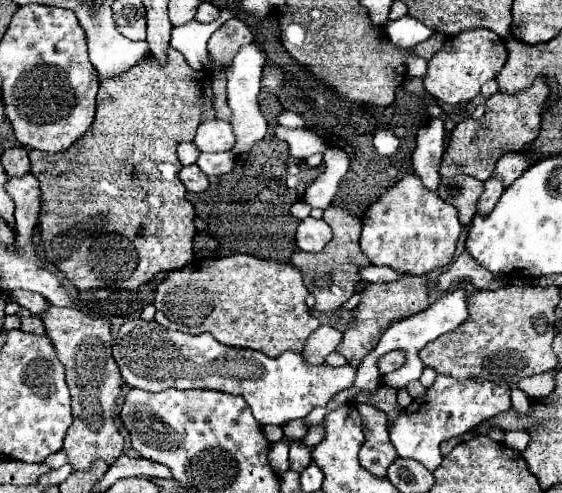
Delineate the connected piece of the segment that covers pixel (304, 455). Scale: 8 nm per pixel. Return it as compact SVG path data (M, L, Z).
M293 442L291 450L289 450L289 464L291 464L291 470L303 472L303 468L307 468L311 464L311 448L303 446L299 442Z

